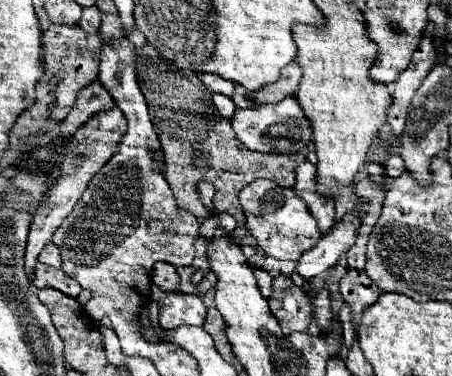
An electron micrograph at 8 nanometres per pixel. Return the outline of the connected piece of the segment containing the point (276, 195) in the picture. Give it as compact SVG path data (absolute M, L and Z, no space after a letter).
M256 179L238 193L238 199L244 207L246 227L248 227L250 235L256 239L258 247L268 257L296 261L296 259L300 259L300 255L304 251L312 249L322 235L316 219L308 211L306 203L294 193L294 189L280 187L274 181Z

